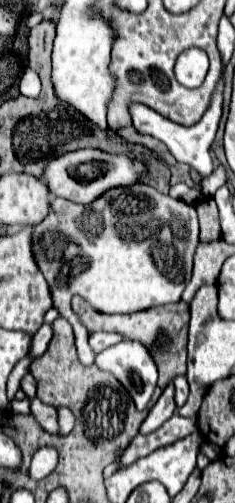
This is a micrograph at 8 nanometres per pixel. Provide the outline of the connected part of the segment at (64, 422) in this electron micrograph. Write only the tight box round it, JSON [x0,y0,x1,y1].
[58,408,74,434]

